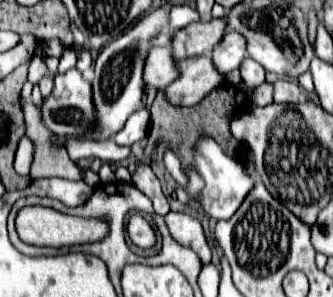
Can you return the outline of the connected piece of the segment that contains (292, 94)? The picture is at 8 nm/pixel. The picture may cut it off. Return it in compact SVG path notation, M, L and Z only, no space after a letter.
M288 80L274 82L274 102L296 104L298 100L300 100L300 86L296 82L288 82Z

